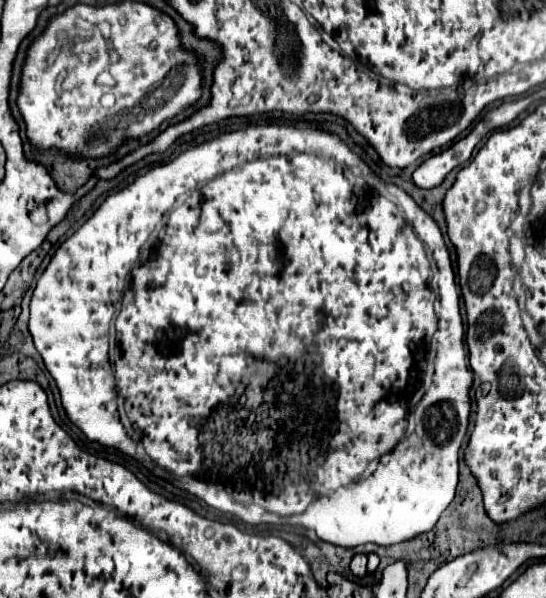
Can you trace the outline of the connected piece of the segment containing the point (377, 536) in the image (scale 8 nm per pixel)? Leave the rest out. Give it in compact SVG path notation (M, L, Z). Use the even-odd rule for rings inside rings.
M265 124L265 125L250 125L245 129L235 132L224 134L223 137L217 137L201 147L195 147L195 149L189 149L185 153L181 153L177 159L173 159L171 163L167 165L161 165L161 167L155 167L153 171L141 175L135 179L135 183L131 183L129 187L125 187L123 191L107 197L103 201L103 205L93 213L91 219L87 219L79 231L75 231L65 243L61 243L61 247L55 251L51 263L47 265L47 269L43 271L43 275L39 277L37 281L37 287L33 291L33 299L31 299L31 317L29 317L29 331L33 335L33 341L35 341L35 347L37 351L41 353L43 361L45 361L45 367L49 369L49 373L53 375L57 387L59 387L59 393L61 393L61 403L69 415L69 419L87 435L89 441L97 441L105 447L115 447L131 457L137 455L137 441L125 431L125 427L121 425L119 421L119 413L117 413L117 400L119 395L125 397L125 411L129 415L129 421L131 421L131 427L137 431L139 435L139 441L143 443L147 455L161 467L165 467L167 471L179 475L179 477L195 477L195 483L199 487L207 487L211 491L217 491L217 495L221 495L223 499L223 507L227 507L227 511L235 513L235 515L243 515L247 507L247 503L257 503L261 505L263 509L267 511L273 511L273 515L279 517L279 523L247 523L250 525L259 524L284 524L291 526L302 526L307 529L313 529L317 533L317 537L321 541L327 541L327 543L333 543L333 545L341 545L341 547L357 547L357 545L363 545L363 543L375 543L375 545L395 545L395 543L401 543L405 539L411 539L419 533L425 533L425 531L431 531L433 525L437 523L437 519L441 517L441 513L447 509L447 505L453 501L455 497L455 487L457 487L457 479L459 479L459 447L465 439L465 433L467 433L467 423L469 423L469 411L471 411L471 403L469 403L469 389L471 389L471 381L473 381L473 375L469 373L469 367L467 367L467 359L465 359L465 349L463 349L463 323L461 323L461 315L459 315L459 293L455 289L455 275L453 275L453 269L451 269L451 259L449 259L449 251L445 247L445 241L441 237L441 231L437 227L437 223L421 209L415 205L415 201L401 188L391 184L384 183L379 179L370 169L368 165L365 165L361 161L361 157L354 153L339 137L331 135L330 132L319 129L299 129L292 125L287 124ZM156 227L163 227L161 233L159 233L159 243L153 245L147 251L143 251L143 245L145 241L149 239L149 235L153 233L153 229ZM425 245L429 245L431 253L433 253L433 259L437 263L437 273L433 275L431 279L431 263L427 259L427 253L425 253ZM121 297L123 297L123 305L121 305L121 311L119 311L119 317L115 321L115 327L117 327L117 351L115 351L115 377L111 363L109 363L109 325L111 325L111 315L115 313L115 305L121 303ZM429 339L431 339L431 345L435 347L435 361L433 361L433 367L435 367L435 373L433 373L433 381L431 381L431 387L425 391L425 395L421 397L421 403L427 403L425 411L423 411L423 417L421 417L421 457L419 459L405 459L405 457L399 457L395 451L393 453L387 453L391 451L397 441L403 437L405 429L407 429L407 407L409 407L409 399L413 395L411 389L415 389L417 381L419 381L419 375L417 375L417 357L421 353L425 353L425 347L429 345ZM377 463L377 469L369 475L369 469Z

